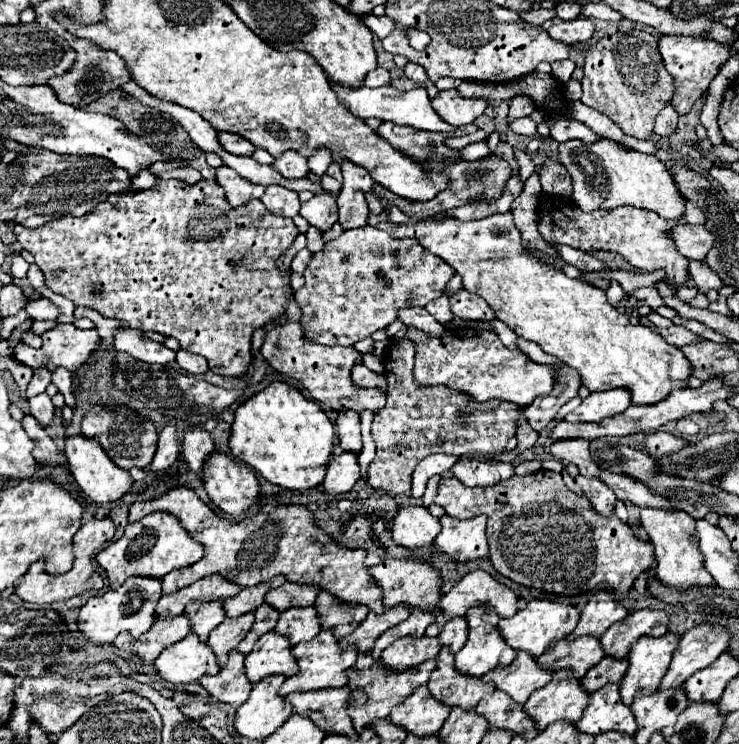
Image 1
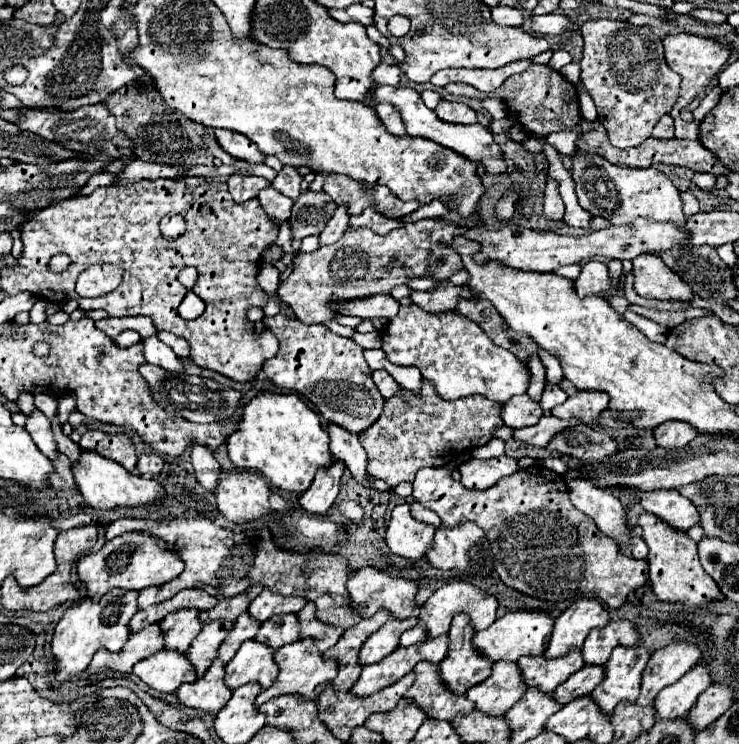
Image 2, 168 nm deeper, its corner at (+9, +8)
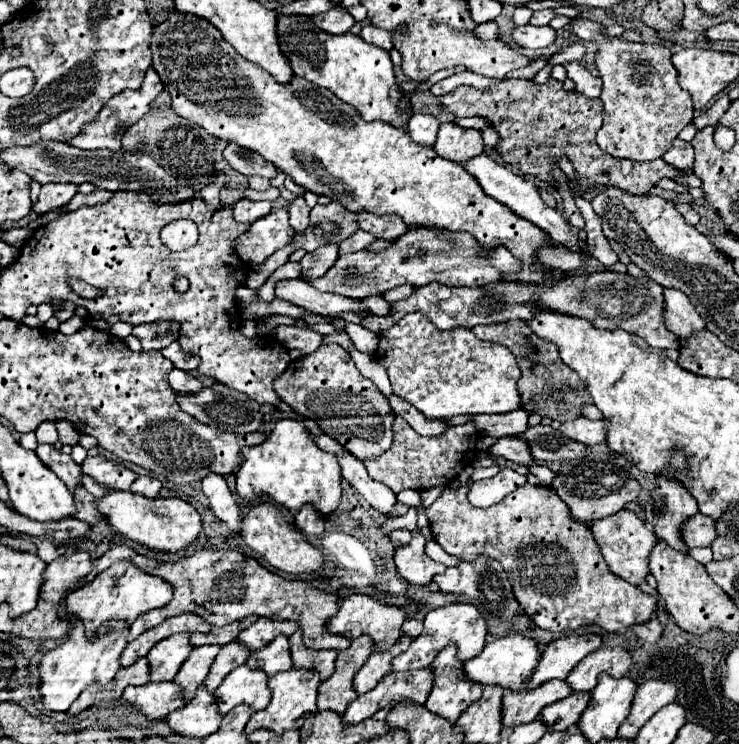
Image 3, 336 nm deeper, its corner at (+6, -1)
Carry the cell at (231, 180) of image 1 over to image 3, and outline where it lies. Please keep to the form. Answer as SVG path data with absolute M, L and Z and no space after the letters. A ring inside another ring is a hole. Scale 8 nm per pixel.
M241 198L235 206L233 206L233 216L237 222L253 222L265 214L271 212L271 202L263 200L263 202L253 202L249 198Z

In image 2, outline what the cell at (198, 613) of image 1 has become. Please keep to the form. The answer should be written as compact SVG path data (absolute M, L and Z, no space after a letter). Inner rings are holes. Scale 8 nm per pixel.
M184 609L174 615L166 615L160 623L160 631L164 635L164 649L186 653L192 639L202 629L202 621L198 619L198 611Z

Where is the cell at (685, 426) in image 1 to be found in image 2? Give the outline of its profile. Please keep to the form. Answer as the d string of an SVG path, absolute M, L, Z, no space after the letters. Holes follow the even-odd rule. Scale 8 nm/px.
M666 421L658 429L654 429L656 445L664 449L674 449L674 451L684 449L696 435L698 435L696 429L688 427L682 421Z

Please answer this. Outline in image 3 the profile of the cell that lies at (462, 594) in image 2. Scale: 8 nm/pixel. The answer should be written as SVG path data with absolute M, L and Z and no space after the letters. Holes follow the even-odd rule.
M457 602L457 604L435 608L425 616L425 628L411 642L409 650L393 658L393 670L415 670L421 666L429 666L433 662L433 658L441 652L441 648L445 648L451 642L457 644L457 652L459 652L457 656L459 656L459 660L465 662L465 660L477 656L477 652L481 652L481 648L485 646L485 638L487 638L487 622L485 622L483 614L477 610L477 606Z

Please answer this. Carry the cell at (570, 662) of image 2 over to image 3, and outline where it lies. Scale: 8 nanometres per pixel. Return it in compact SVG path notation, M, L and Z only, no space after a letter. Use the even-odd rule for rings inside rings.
M549 680L533 690L525 688L521 692L503 692L503 724L515 726L529 720L537 720L541 710L561 698L571 694L567 680Z

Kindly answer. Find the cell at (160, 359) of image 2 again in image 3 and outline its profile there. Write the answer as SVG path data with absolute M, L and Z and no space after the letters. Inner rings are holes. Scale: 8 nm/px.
M173 368L169 374L167 374L167 380L171 384L171 388L179 394L191 394L191 392L197 392L203 388L203 384L189 372L183 372L183 370L177 370Z

